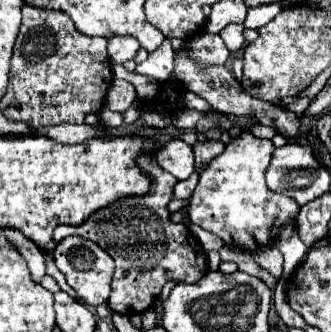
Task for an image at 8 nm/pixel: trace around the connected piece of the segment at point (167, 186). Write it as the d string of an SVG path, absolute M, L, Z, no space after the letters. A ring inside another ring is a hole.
M139 156L137 164L153 178L147 196L131 196L119 200L105 210L95 212L81 226L57 226L53 234L55 242L61 242L65 236L73 234L89 238L111 254L111 258L115 260L115 274L107 304L113 312L125 316L149 310L151 304L159 298L165 282L175 280L183 284L193 284L201 280L201 276L205 276L207 272L205 250L201 248L197 238L183 224L169 222L167 204L171 202L171 192L177 184L177 178L159 168L151 156Z

